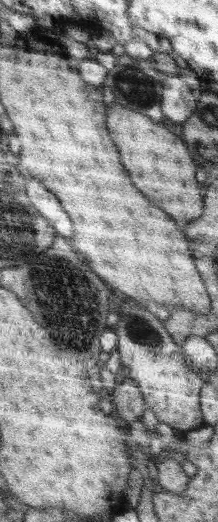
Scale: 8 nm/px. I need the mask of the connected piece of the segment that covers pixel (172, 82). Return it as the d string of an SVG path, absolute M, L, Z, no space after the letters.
M167 75L163 80L160 108L165 117L175 123L183 123L197 107L197 95L191 95L191 87L179 75Z

